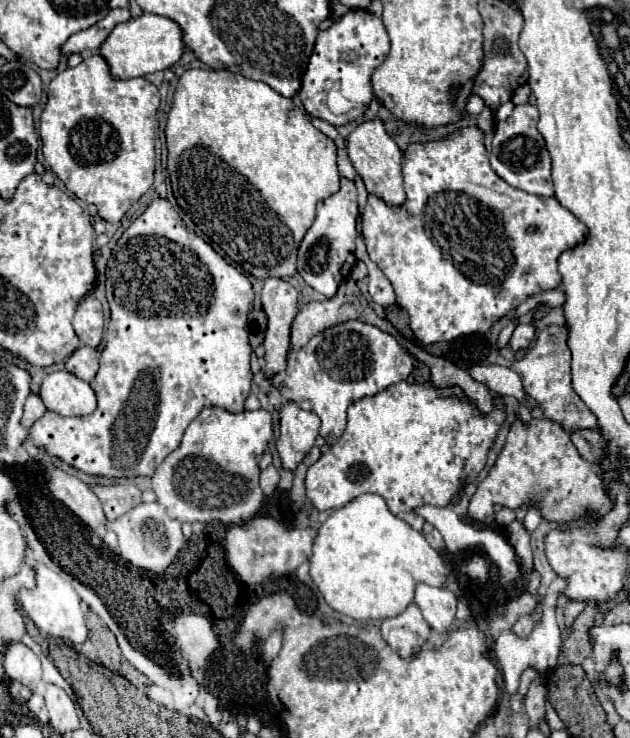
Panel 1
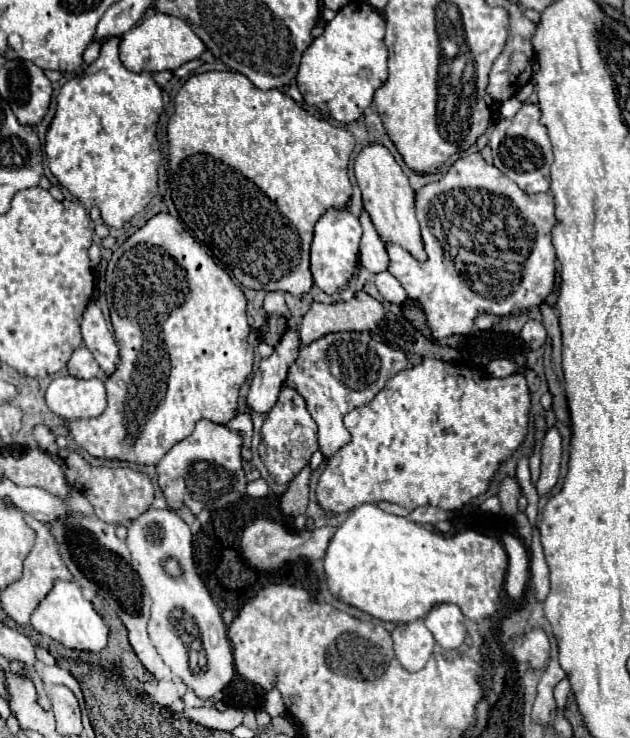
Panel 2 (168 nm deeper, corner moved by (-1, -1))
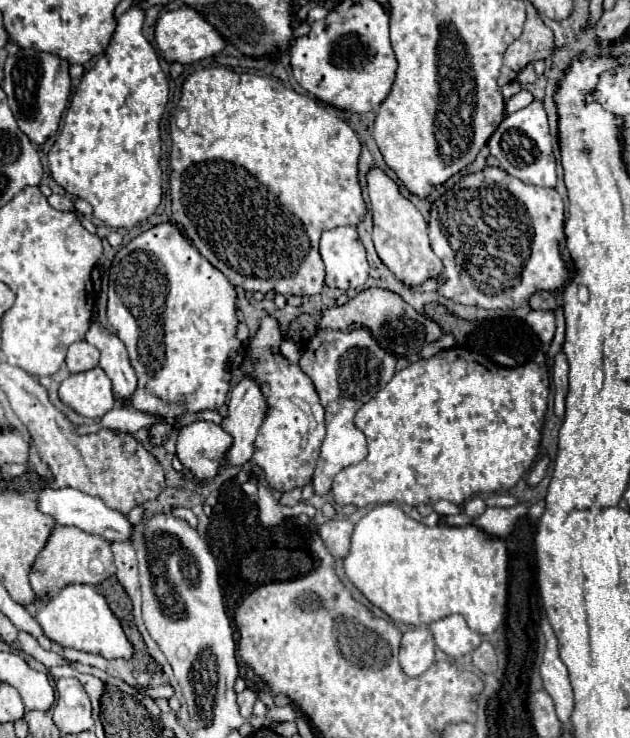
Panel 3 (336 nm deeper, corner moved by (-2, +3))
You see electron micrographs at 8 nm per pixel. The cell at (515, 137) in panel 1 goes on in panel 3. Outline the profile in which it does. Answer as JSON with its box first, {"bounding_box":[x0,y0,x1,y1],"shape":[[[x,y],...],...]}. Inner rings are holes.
{"bounding_box":[489,100,557,188],"shape":[[[535,100],[527,108],[509,114],[495,134],[489,138],[489,150],[491,156],[499,160],[499,166],[509,174],[525,184],[537,184],[537,186],[549,186],[555,188],[557,184],[557,172],[555,172],[555,154],[553,154],[553,136],[549,134],[547,114],[541,100]]]}

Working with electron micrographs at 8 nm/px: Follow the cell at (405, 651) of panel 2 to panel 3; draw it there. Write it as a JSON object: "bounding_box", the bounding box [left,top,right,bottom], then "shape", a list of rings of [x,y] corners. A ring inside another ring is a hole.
{"bounding_box":[399,628,435,676],"shape":[[[415,628],[403,634],[399,662],[407,676],[415,676],[415,664],[435,662],[435,642],[427,628]]]}

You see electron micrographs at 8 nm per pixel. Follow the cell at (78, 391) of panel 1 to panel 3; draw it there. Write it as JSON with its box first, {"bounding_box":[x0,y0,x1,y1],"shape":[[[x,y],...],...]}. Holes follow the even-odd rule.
{"bounding_box":[59,366,115,418],"shape":[[[101,366],[81,374],[71,374],[67,380],[63,380],[59,398],[77,414],[87,418],[101,418],[115,406],[111,380]]]}

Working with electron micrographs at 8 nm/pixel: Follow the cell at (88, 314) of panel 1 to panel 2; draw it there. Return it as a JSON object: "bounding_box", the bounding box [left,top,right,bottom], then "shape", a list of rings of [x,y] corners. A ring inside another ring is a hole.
{"bounding_box":[82,302,118,374],"shape":[[[90,302],[82,314],[82,338],[84,346],[94,354],[96,362],[104,370],[104,374],[112,374],[118,364],[118,346],[114,342],[112,332],[108,330],[108,324],[104,320],[104,314],[100,306]]]}

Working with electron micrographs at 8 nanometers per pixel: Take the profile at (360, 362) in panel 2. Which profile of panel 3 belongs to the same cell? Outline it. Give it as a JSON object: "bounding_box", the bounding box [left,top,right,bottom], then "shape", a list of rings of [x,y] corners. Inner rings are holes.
{"bounding_box":[299,328,397,494],"shape":[[[355,328],[347,332],[319,330],[319,334],[311,338],[307,348],[303,350],[299,366],[311,378],[315,392],[319,394],[327,422],[327,436],[321,444],[321,454],[317,458],[317,468],[313,474],[315,494],[329,494],[335,474],[349,464],[361,462],[367,456],[367,440],[363,432],[355,426],[353,418],[357,410],[393,378],[395,364],[397,358],[385,352],[365,328]]]}

